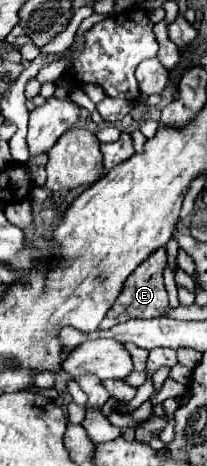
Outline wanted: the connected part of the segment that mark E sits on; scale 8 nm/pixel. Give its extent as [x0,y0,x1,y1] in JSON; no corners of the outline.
[100,248,168,330]

